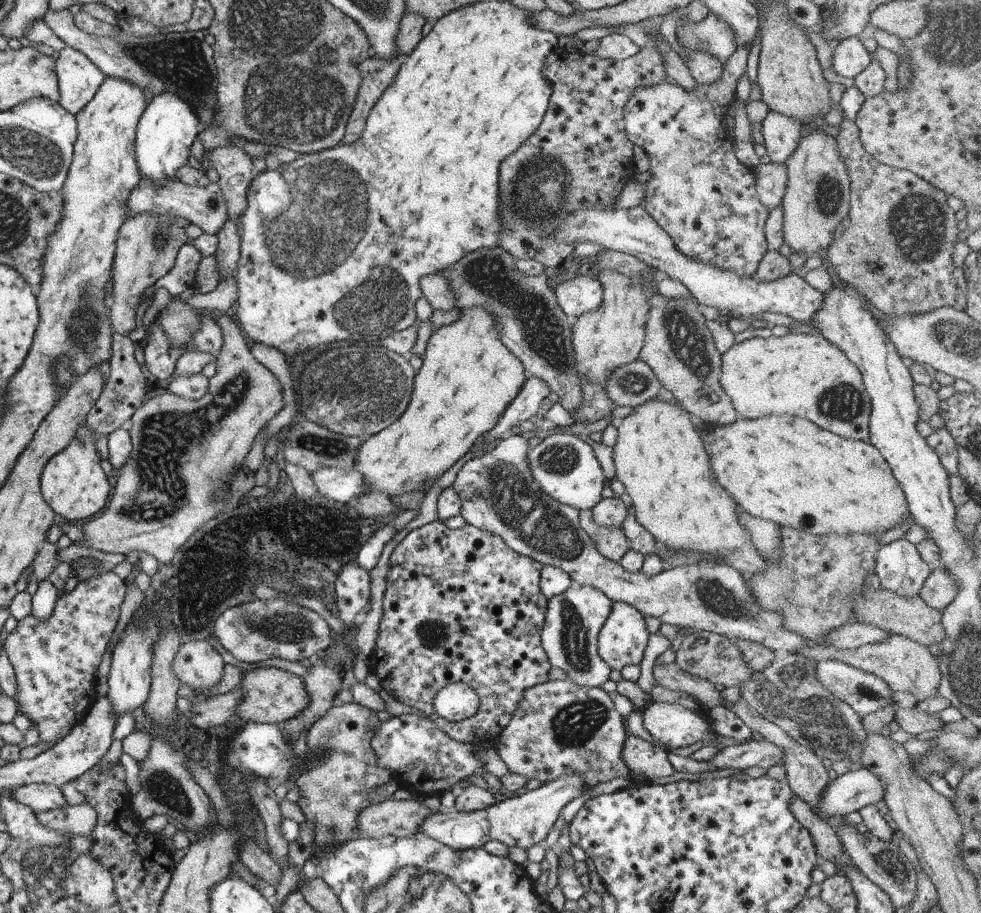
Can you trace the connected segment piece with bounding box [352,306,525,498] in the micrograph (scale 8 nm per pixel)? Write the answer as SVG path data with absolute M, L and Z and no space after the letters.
M481 306L459 310L455 322L433 331L421 358L421 367L414 376L410 400L403 414L375 436L367 437L355 454L357 458L352 469L363 476L368 492L375 490L389 498L401 496L405 492L421 490L427 480L441 476L471 448L479 436L484 436L495 426L497 418L525 382L521 362L501 344L499 332L495 330L495 318Z

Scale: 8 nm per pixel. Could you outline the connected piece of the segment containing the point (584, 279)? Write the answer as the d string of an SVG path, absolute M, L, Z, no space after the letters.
M576 274L557 284L554 295L563 314L578 317L599 308L602 303L602 286L598 279Z

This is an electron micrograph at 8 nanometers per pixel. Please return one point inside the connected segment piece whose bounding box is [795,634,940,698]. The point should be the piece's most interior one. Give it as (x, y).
(905, 666)

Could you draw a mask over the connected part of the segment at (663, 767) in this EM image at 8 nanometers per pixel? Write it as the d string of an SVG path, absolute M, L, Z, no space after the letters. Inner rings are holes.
M631 734L624 740L621 760L629 771L631 784L639 783L636 780L639 776L648 782L653 778L667 779L674 772L667 761L666 750Z

